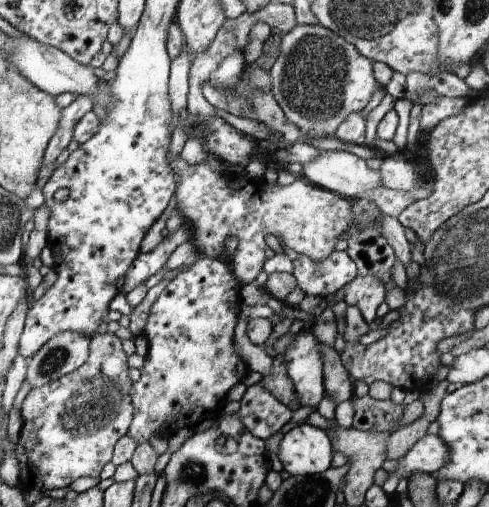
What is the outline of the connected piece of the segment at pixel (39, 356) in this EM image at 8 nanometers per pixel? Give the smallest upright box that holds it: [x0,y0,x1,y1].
[25,332,91,389]

